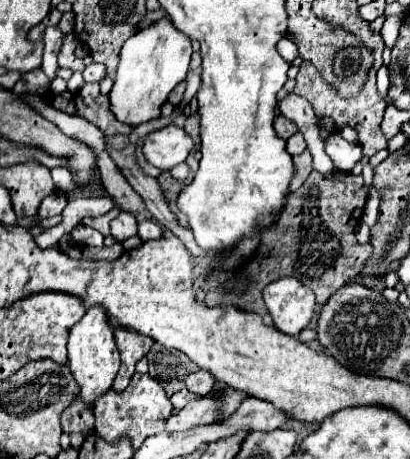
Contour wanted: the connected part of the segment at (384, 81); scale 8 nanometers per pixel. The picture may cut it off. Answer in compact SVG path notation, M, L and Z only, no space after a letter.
M381 67L377 71L377 91L379 91L379 97L387 97L387 91L389 91L389 71L387 67Z

